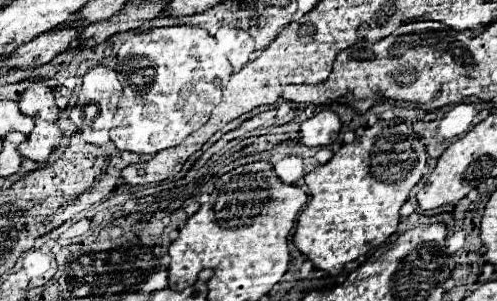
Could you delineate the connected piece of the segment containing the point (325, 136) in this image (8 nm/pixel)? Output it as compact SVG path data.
M325 109L321 113L315 113L301 125L299 143L305 147L327 147L335 143L339 129L341 129L339 117L333 111Z

